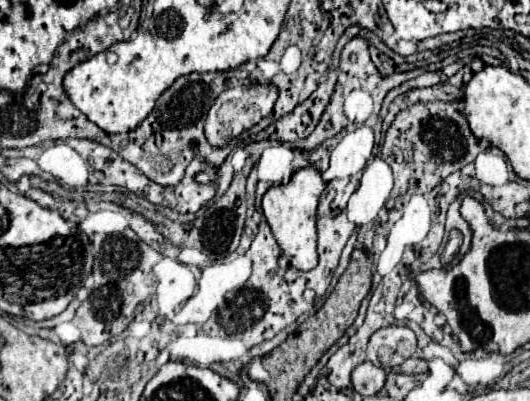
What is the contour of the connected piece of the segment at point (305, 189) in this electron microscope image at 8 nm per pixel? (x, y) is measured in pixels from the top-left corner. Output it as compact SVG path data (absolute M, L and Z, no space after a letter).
M306 166L292 174L288 184L272 186L264 198L262 198L262 210L266 216L266 222L270 224L274 238L278 246L282 248L282 254L288 256L290 264L298 270L312 270L318 264L318 252L316 252L316 206L318 198L324 192L326 182L322 180L322 174Z

